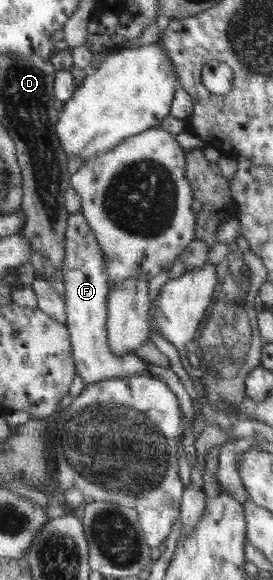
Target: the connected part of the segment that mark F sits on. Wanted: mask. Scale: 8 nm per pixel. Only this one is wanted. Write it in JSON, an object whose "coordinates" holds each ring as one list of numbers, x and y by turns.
{"coordinates":[[81,210,68,214,65,230,65,257,60,269,65,281,65,325,71,340,71,357,76,373,79,373,83,383,88,385,111,378,143,375,152,376,148,365,141,357,130,354,117,357,111,353,107,345,107,303,108,303,108,275,106,261,95,234,89,227]]}

